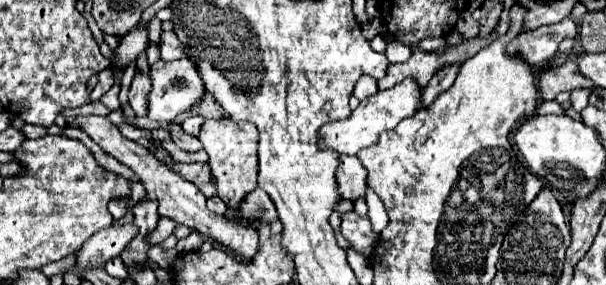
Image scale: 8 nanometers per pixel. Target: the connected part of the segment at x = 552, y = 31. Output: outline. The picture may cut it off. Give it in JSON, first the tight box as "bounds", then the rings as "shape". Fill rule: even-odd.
{"bounds":[508,18,578,66],"shape":[[[564,18],[558,24],[542,26],[520,34],[516,42],[508,44],[508,54],[520,54],[520,58],[524,58],[530,66],[536,66],[536,64],[548,62],[556,54],[558,44],[564,38],[576,38],[576,34],[578,34],[578,28],[574,20]]]}

